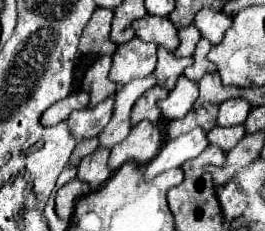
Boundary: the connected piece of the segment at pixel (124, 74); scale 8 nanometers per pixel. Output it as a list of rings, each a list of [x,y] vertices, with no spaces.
[[[132,38],[130,42],[120,44],[114,52],[110,80],[118,86],[124,86],[140,76],[152,74],[156,68],[156,50],[156,44],[142,42],[140,38]]]

